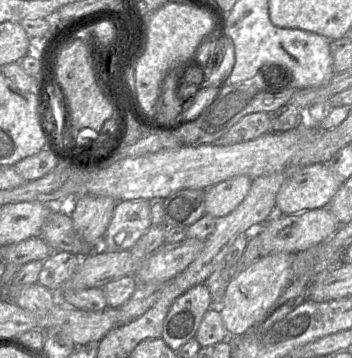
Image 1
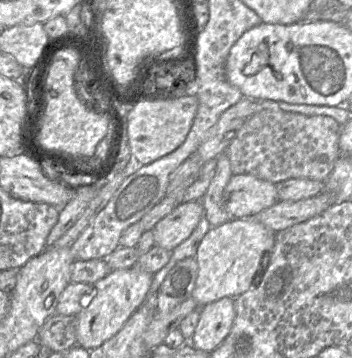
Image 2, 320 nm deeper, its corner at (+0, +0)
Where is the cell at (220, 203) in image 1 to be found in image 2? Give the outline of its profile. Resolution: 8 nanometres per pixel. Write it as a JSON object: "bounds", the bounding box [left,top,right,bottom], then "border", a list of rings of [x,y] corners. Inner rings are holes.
{"bounds":[153,200,203,251],"border":[[[201,200],[180,204],[153,227],[154,246],[172,251],[192,234],[203,216]]]}

